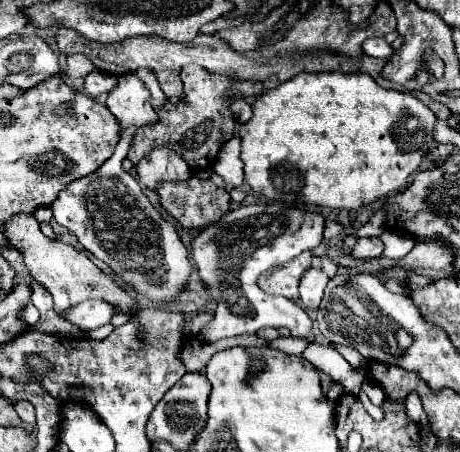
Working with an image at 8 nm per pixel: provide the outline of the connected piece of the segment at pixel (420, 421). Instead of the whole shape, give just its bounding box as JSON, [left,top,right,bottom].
[406,394,428,430]

